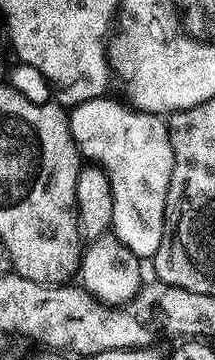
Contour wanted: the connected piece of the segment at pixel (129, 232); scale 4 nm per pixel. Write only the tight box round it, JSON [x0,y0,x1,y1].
[68,98,174,258]

